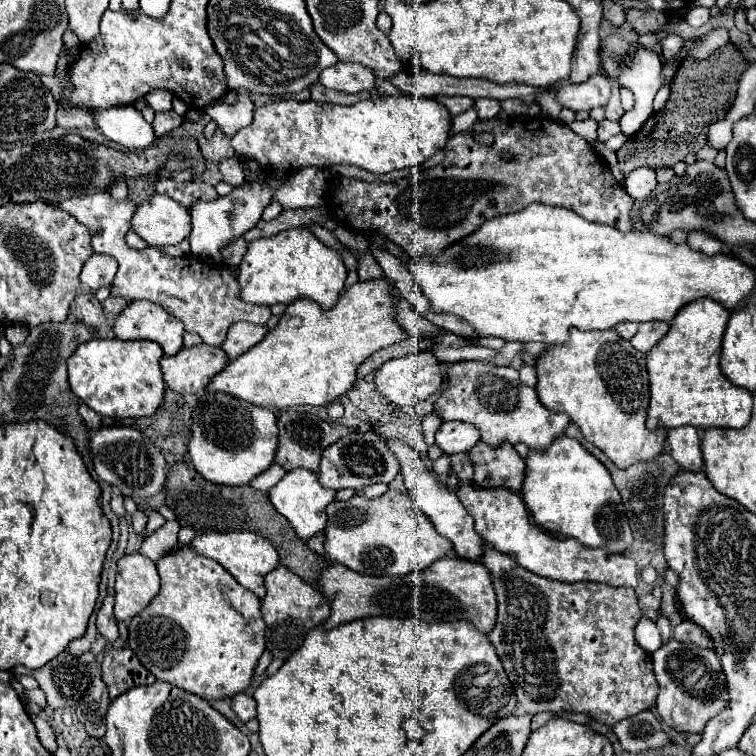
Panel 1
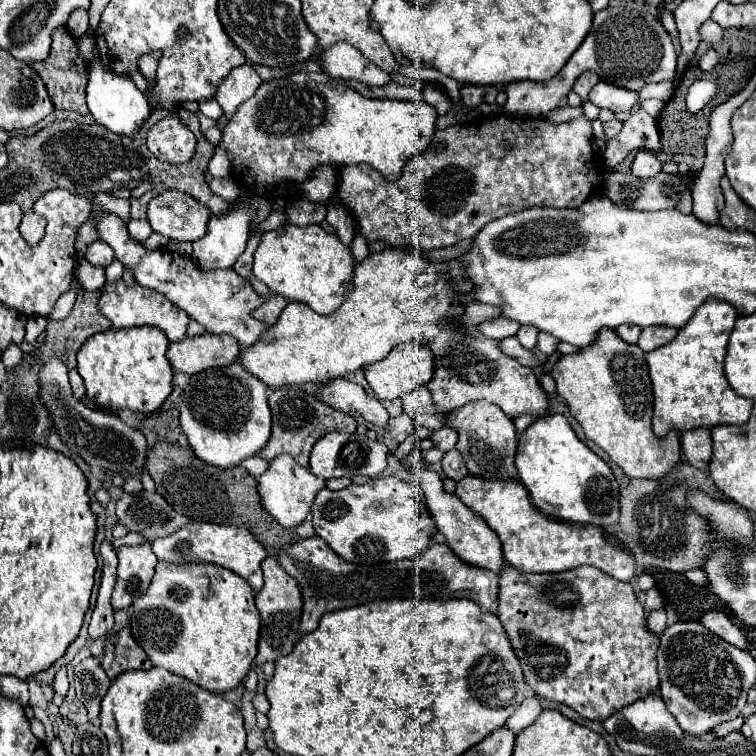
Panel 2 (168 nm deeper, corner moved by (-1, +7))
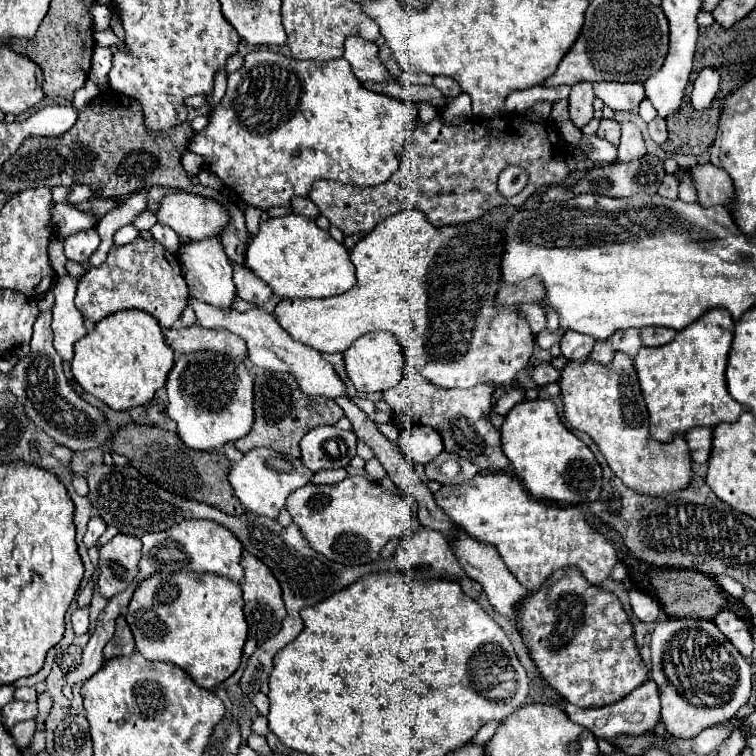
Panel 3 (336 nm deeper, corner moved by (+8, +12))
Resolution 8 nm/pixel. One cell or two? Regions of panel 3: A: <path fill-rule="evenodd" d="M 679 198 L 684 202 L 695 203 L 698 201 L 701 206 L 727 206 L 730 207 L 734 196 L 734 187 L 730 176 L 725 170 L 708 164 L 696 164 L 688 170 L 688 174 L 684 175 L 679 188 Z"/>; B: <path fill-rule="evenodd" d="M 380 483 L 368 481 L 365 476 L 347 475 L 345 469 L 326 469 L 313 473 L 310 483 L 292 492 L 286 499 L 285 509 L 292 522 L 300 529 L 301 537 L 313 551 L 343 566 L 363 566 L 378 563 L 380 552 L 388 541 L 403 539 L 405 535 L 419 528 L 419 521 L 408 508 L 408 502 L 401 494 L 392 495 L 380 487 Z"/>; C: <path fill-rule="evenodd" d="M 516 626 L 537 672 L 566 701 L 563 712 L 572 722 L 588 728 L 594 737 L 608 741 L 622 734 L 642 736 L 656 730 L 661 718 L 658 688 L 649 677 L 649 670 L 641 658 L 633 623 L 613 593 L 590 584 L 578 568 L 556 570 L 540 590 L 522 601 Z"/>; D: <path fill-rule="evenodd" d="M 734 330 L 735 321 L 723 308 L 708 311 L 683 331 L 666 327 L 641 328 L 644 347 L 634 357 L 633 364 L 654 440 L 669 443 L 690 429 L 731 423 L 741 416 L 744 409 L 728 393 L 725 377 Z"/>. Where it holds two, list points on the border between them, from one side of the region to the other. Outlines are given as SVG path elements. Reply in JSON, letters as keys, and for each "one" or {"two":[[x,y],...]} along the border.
{"A":{"two":[[688,174],[692,180],[692,187],[697,200]]},"B":{"two":[[346,474],[342,479],[334,483],[310,483]]},"C":{"two":[[649,678],[622,697],[606,705],[586,707],[571,702],[567,703]]},"D":{"two":[[678,331],[664,345],[644,347]]}}

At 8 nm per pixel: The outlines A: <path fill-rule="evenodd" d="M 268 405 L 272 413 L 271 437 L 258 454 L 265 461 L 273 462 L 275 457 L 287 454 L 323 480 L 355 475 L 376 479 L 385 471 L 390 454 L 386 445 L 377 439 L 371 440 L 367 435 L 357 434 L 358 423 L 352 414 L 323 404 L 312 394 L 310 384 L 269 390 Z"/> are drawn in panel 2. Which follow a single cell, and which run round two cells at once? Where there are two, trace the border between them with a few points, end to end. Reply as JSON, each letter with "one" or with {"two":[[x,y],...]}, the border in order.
{"A":{"two":[[355,432],[350,433],[337,430],[327,432],[310,450],[310,467]]}}

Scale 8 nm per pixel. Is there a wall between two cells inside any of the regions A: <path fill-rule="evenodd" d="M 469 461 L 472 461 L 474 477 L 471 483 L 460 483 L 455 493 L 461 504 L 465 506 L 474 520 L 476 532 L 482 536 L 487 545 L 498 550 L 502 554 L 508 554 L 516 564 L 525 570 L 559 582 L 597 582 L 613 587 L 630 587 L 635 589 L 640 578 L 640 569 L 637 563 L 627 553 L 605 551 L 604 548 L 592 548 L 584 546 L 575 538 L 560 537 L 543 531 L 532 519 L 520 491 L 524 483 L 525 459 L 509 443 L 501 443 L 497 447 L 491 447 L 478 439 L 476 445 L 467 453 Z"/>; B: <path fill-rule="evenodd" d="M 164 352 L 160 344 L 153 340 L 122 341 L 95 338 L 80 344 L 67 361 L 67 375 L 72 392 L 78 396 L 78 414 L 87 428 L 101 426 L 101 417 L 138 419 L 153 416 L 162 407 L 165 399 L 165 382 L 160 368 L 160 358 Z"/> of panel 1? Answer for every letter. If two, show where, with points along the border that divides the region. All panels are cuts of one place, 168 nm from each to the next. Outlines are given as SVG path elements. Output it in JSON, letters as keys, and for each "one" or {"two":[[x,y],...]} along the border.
{"A":{"two":[[471,482],[486,488],[507,487],[519,492]]},"B":{"two":[[79,401],[86,403],[101,416]]}}

